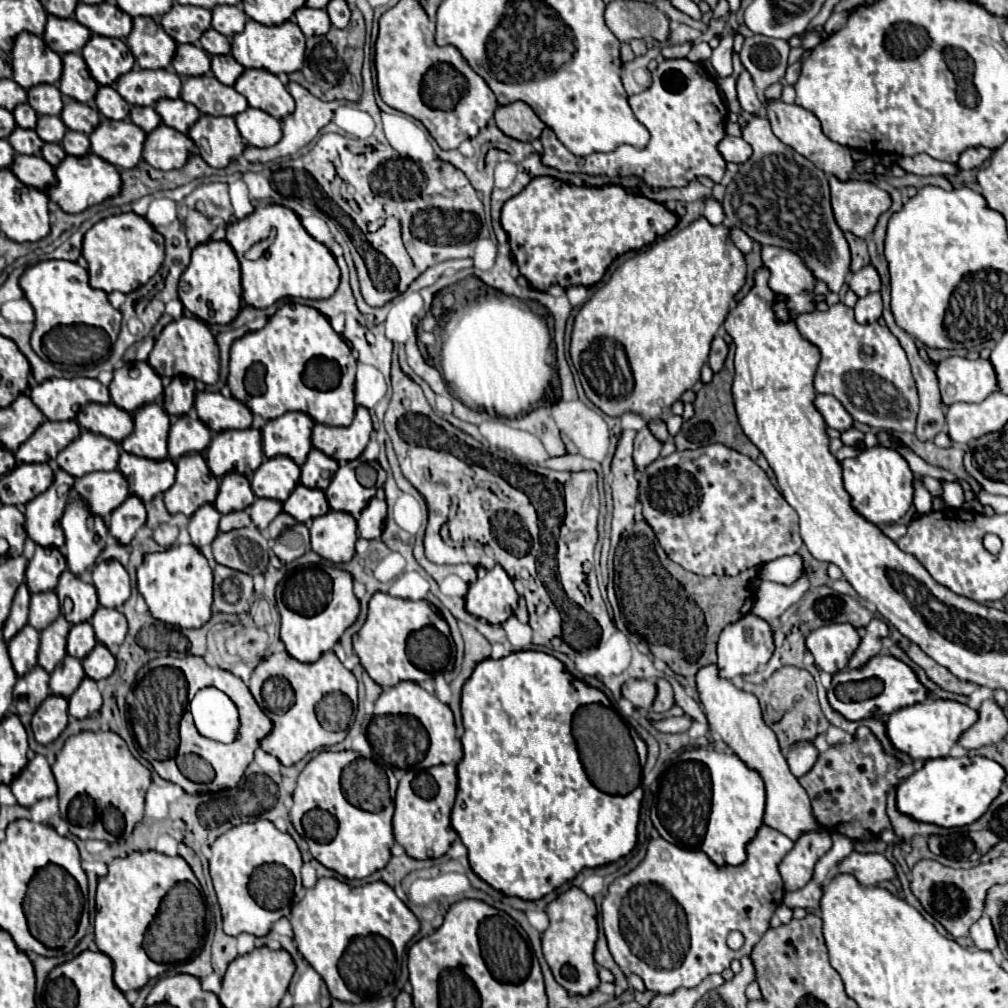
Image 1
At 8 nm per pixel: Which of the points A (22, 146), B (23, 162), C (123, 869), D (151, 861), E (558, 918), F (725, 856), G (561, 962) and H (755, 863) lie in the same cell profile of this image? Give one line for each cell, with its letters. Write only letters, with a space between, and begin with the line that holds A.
A
B
C D
E G
F
H

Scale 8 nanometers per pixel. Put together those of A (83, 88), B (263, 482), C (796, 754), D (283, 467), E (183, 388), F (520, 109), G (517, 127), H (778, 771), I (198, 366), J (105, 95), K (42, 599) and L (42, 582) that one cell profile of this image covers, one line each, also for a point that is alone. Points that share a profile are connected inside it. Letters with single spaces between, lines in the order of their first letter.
A
B D
C
E
F G
H
I
J
K
L

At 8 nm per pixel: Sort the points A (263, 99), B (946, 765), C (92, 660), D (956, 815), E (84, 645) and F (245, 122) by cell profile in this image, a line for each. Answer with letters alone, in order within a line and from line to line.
A
B D
C
E
F

